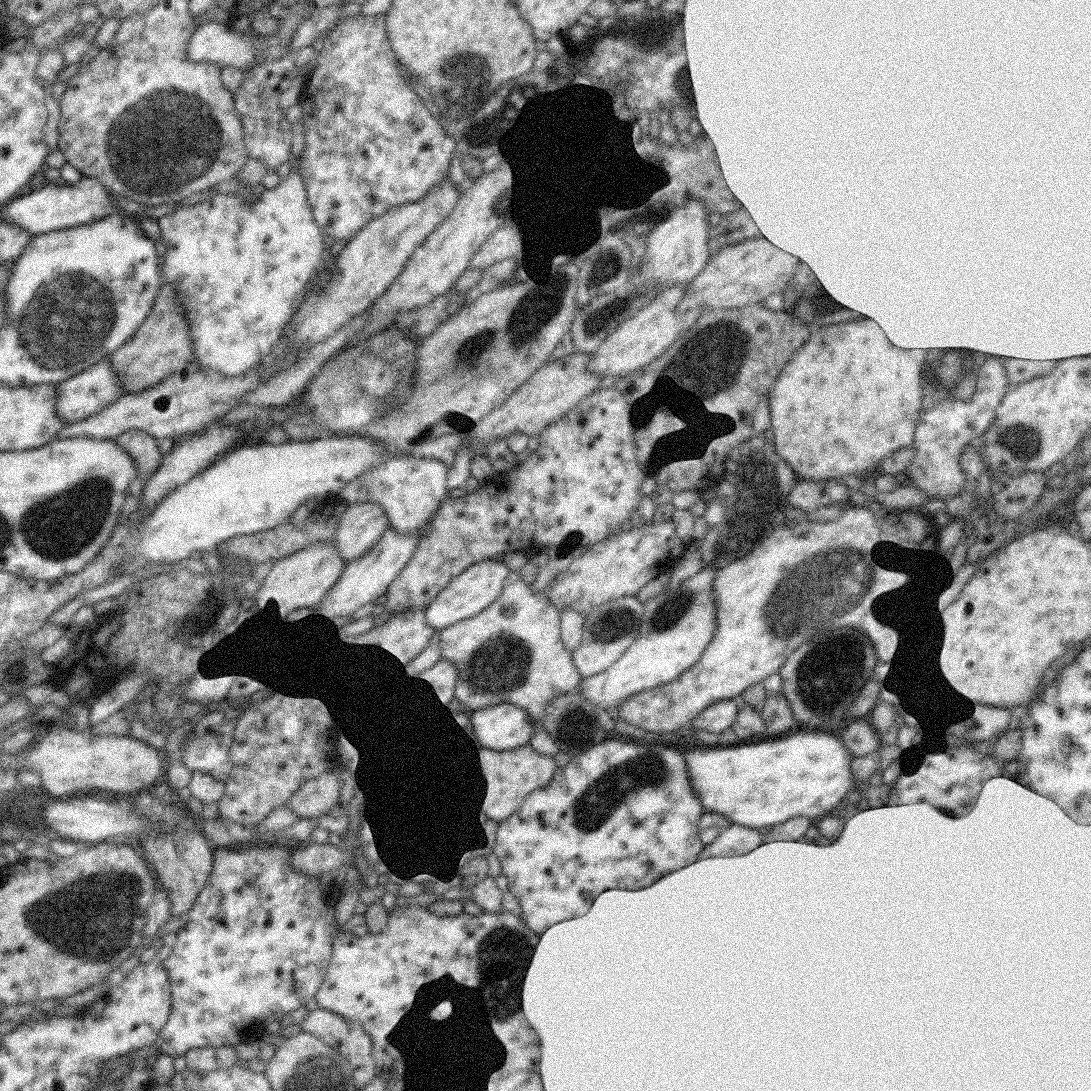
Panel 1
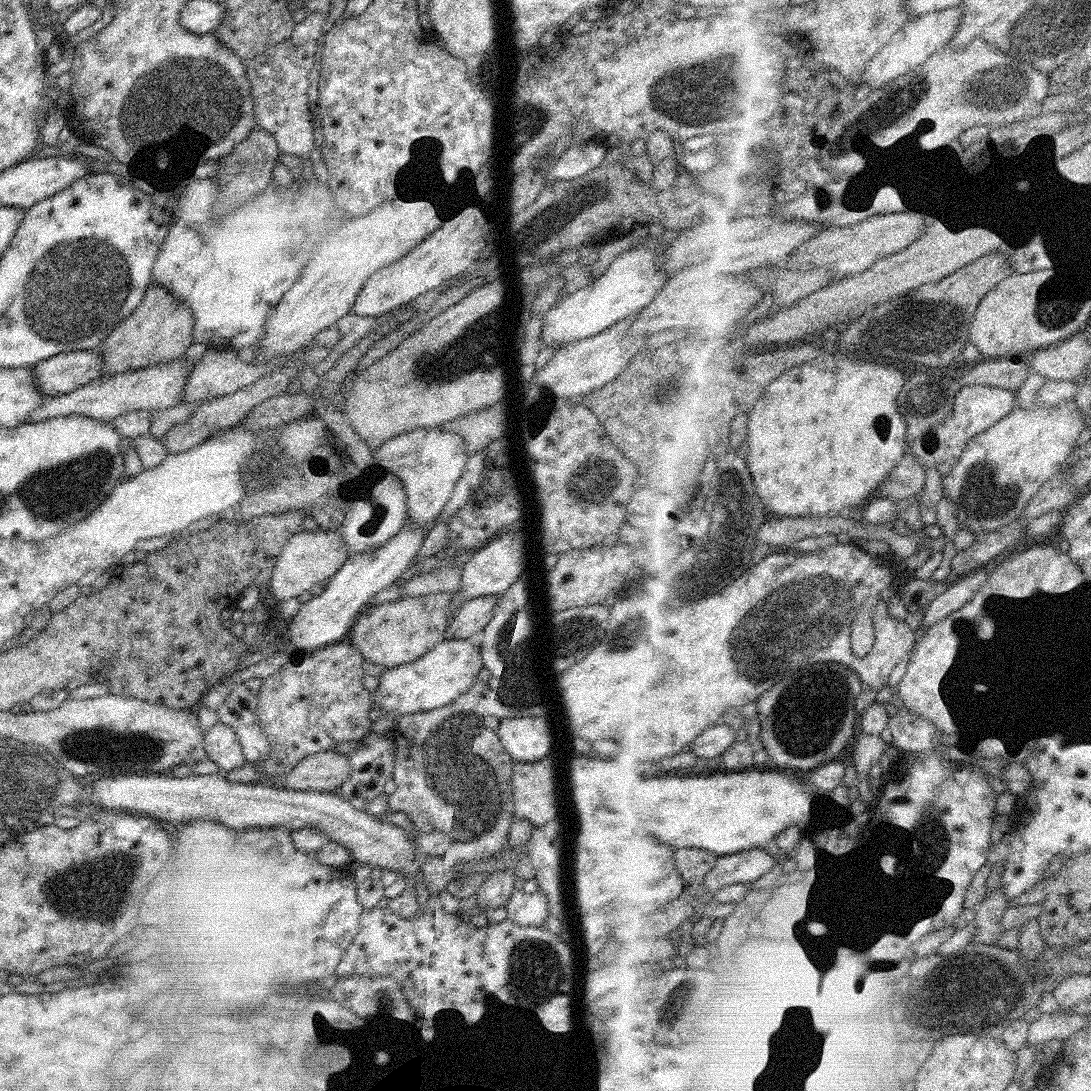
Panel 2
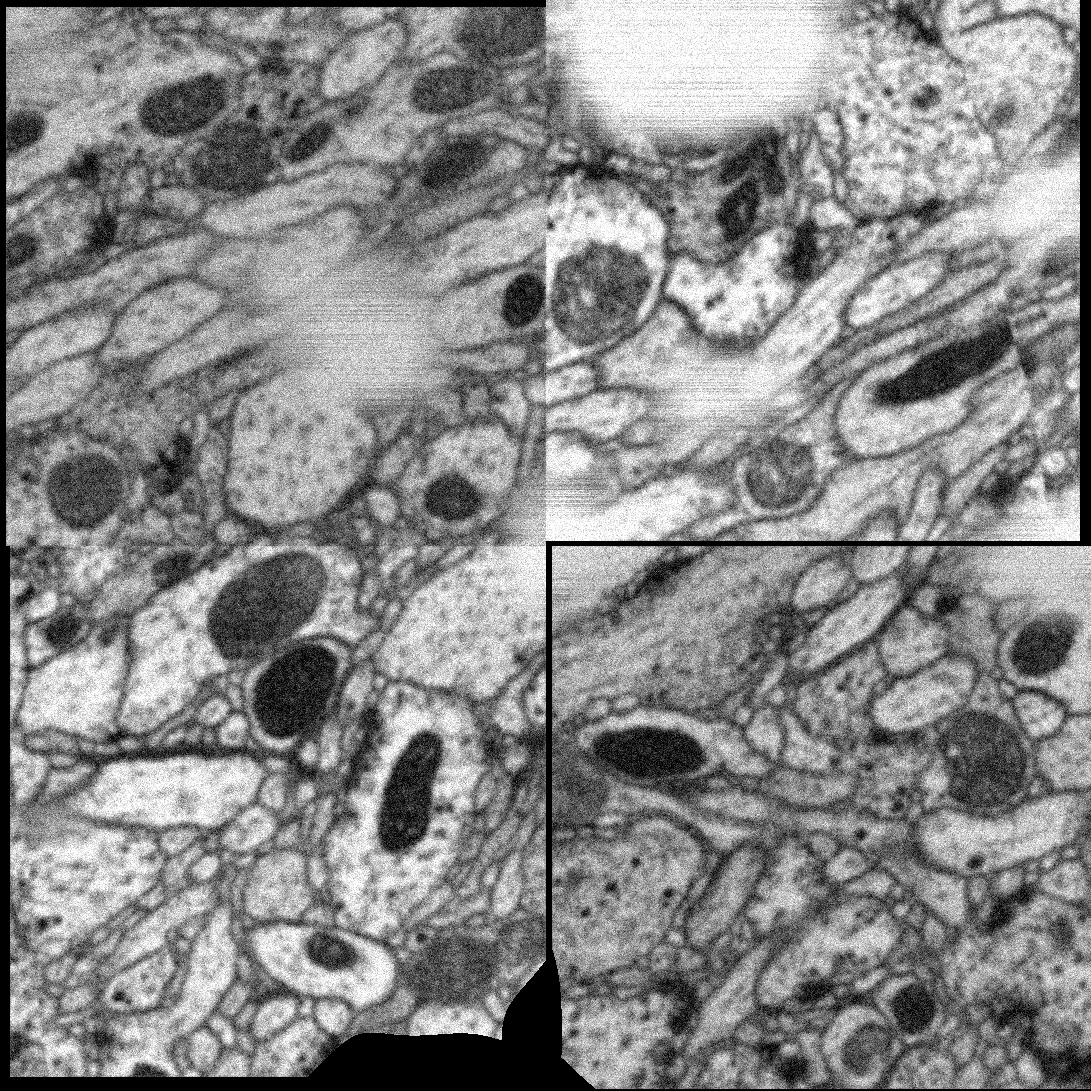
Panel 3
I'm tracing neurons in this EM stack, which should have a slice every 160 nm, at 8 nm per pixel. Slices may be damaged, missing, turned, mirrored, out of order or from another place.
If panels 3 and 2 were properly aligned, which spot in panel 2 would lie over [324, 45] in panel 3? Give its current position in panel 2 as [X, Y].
[850, 48]

